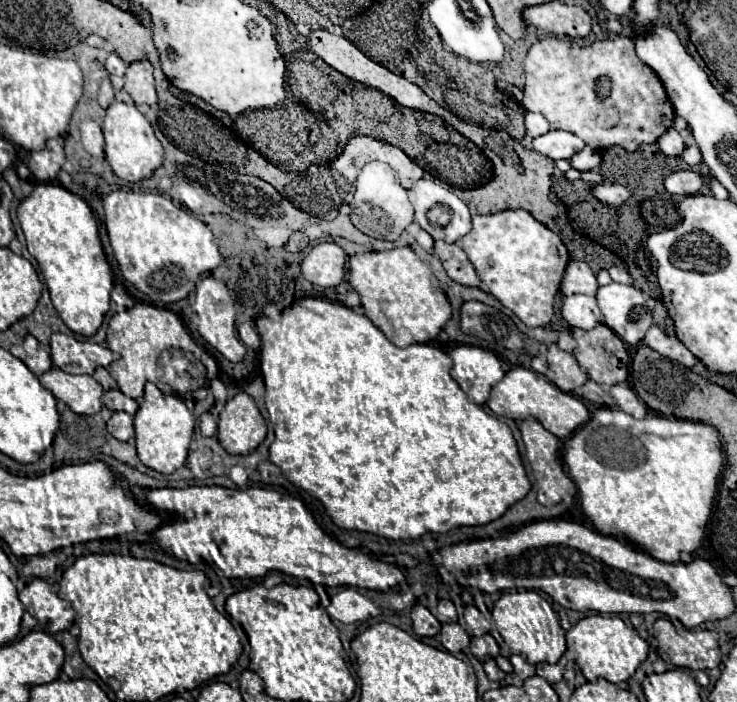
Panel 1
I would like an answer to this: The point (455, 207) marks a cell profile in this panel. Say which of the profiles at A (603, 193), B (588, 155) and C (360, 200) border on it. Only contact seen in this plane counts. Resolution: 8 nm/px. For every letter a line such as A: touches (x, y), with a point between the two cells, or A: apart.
A: apart
B: apart
C: touches (412, 206)

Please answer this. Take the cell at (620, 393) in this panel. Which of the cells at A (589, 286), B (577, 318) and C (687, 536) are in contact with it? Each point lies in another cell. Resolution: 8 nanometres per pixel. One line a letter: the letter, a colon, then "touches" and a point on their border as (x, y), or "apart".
A: apart
B: apart
C: touches (631, 415)

